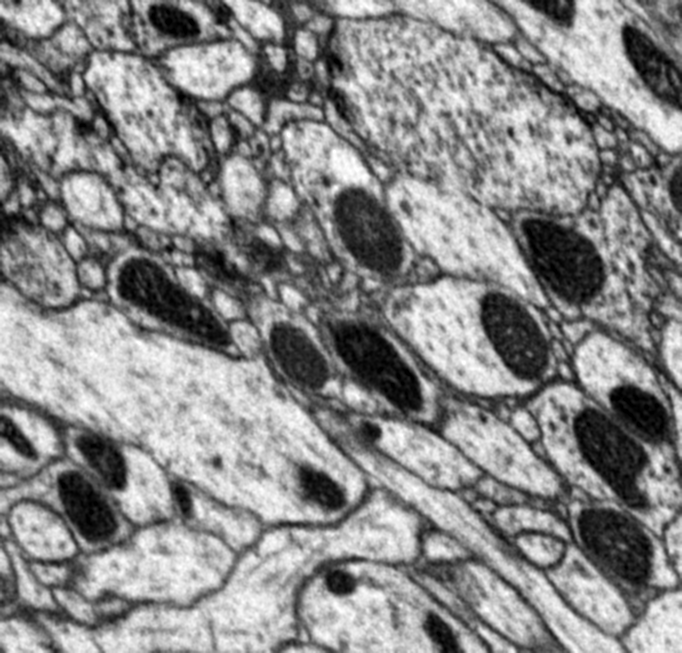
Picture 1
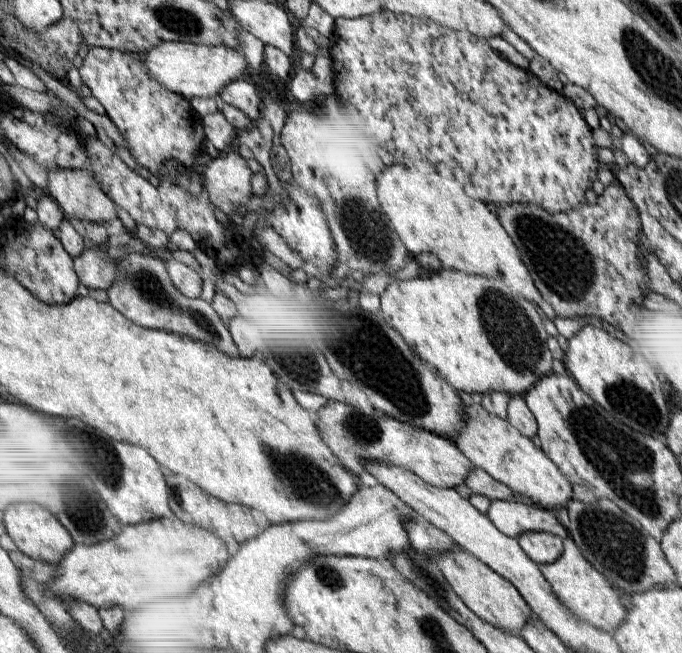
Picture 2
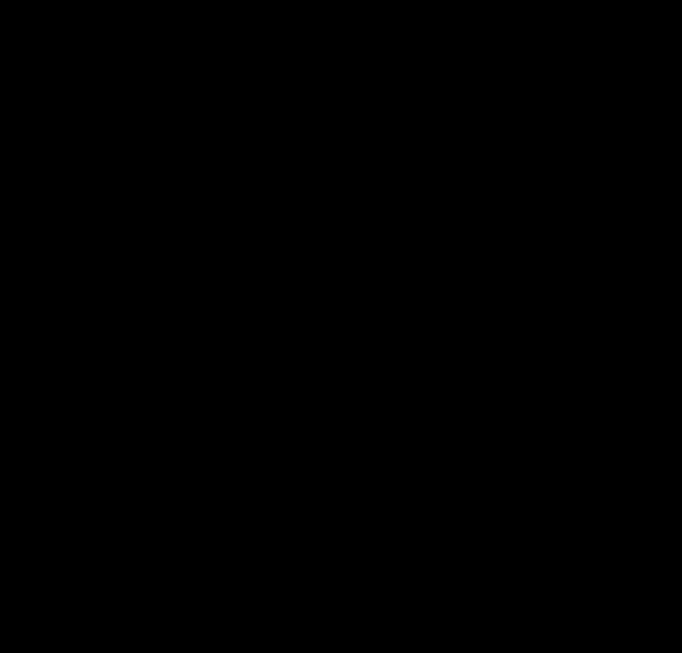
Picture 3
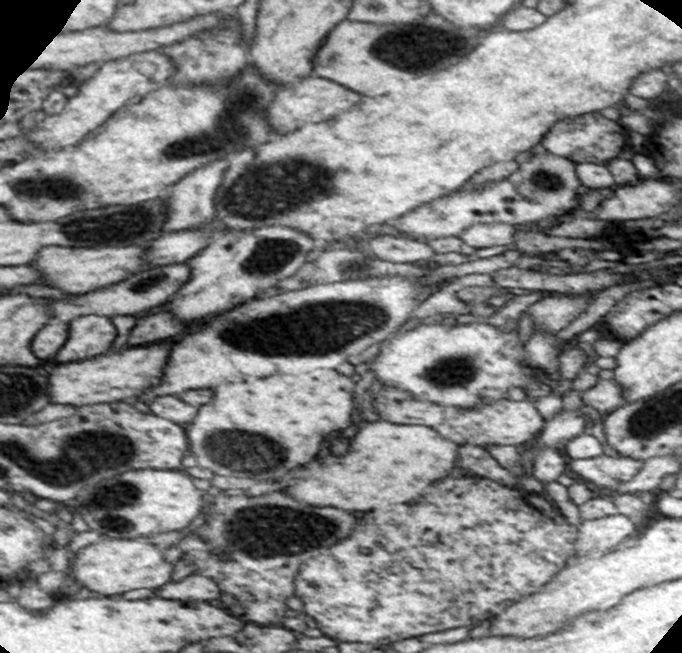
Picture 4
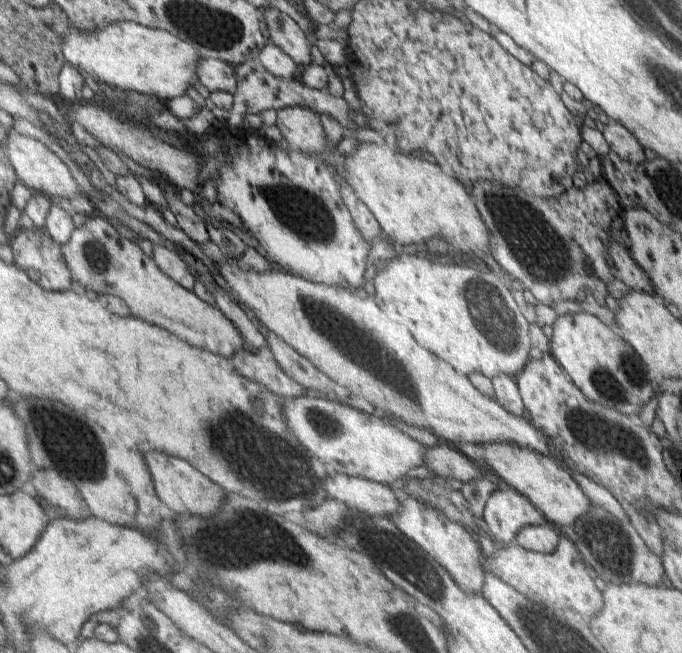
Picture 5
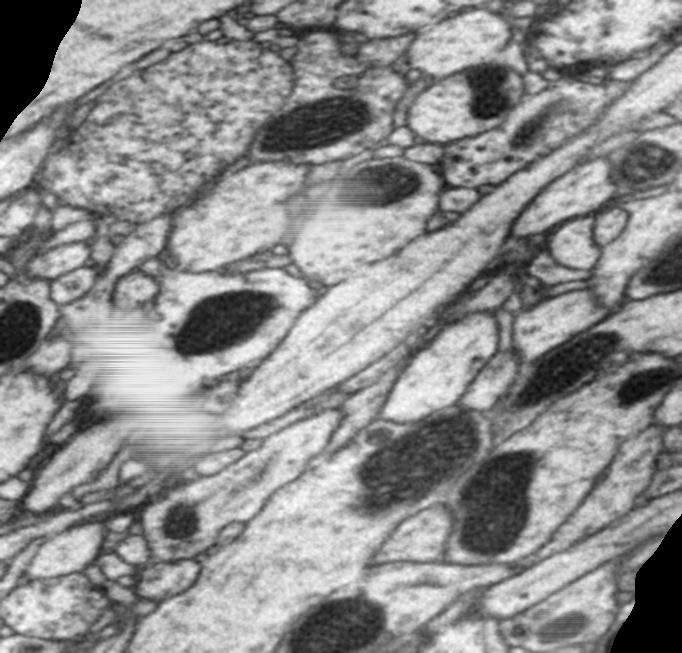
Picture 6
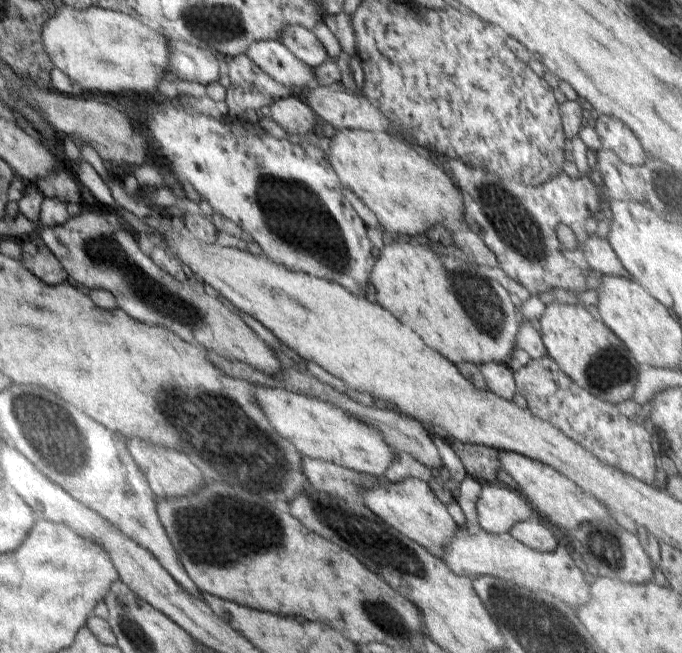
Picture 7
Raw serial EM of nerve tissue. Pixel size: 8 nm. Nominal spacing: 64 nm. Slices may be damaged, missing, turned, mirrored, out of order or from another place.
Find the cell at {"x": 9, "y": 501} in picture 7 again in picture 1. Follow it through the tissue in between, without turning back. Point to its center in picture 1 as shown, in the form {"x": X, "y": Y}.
{"x": 41, "y": 535}

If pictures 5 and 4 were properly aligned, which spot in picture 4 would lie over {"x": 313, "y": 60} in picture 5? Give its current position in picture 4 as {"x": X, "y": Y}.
{"x": 563, "y": 476}

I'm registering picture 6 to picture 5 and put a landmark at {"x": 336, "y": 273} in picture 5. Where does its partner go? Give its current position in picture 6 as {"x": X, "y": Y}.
{"x": 290, "y": 311}

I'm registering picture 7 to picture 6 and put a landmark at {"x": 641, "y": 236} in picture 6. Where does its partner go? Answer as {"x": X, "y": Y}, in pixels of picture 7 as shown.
{"x": 538, "y": 570}

